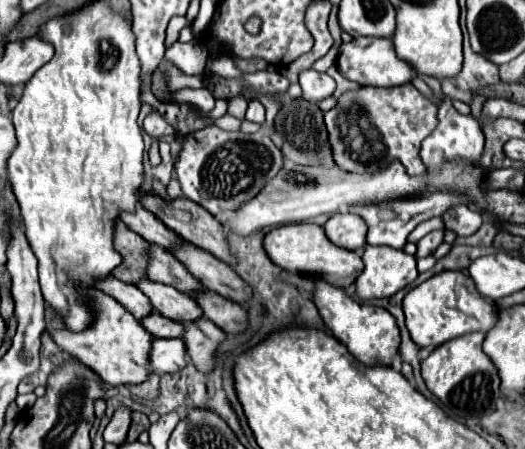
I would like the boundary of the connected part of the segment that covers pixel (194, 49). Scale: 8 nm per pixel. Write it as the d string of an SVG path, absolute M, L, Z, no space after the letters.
M177 41L165 51L165 59L175 63L187 75L203 75L209 51L201 41L191 41L191 43Z

